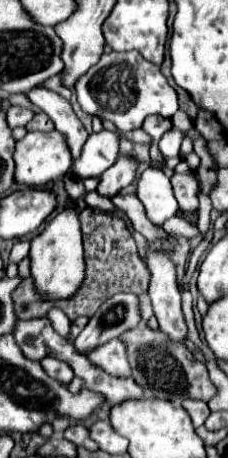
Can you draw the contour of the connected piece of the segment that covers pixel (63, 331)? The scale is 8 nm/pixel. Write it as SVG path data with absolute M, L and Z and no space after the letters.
M51 308L45 316L47 316L47 318L51 318L49 322L53 324L53 328L55 328L55 332L57 332L59 336L67 336L67 334L69 334L71 320L63 314L63 310L61 310L61 308Z

